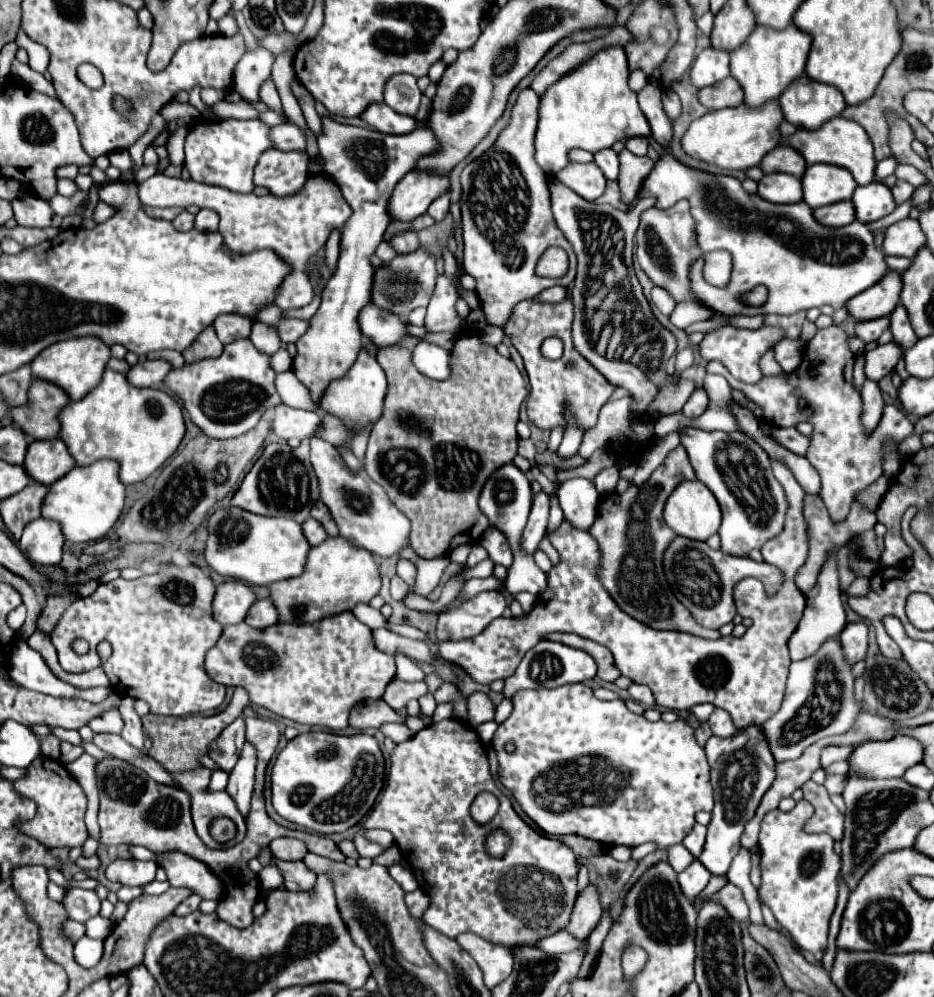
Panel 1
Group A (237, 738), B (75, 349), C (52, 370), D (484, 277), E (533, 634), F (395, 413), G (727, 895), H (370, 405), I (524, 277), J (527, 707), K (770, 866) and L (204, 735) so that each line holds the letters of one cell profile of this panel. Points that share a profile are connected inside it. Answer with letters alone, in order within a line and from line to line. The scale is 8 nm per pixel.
A
B C
D I
E
F
G
H
J
K
L

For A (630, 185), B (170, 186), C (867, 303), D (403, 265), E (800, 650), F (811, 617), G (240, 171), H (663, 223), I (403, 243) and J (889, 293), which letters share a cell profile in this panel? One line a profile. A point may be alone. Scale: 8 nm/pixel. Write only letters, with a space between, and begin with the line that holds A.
A
B
C J
D
E F
G
H
I

